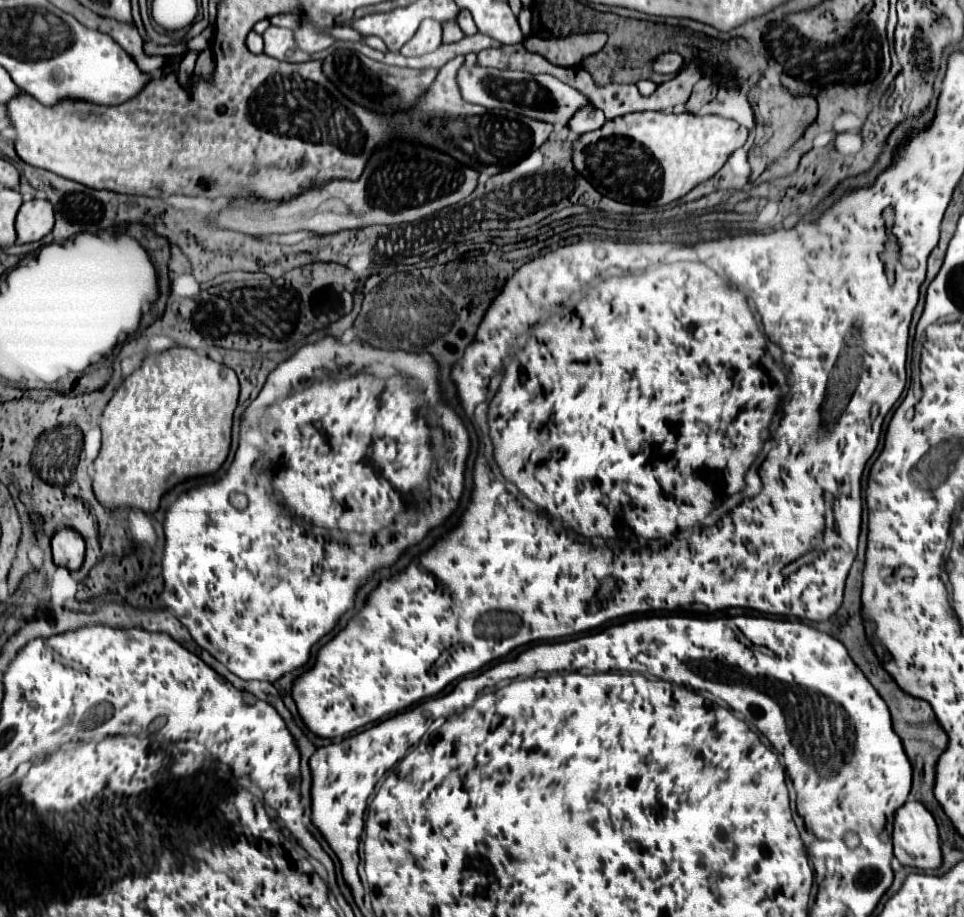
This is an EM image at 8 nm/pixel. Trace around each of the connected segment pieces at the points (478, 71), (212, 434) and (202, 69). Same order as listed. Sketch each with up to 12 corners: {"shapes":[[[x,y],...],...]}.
{"shapes":[[[457,72],[463,98],[565,126],[589,98],[555,76]],[[147,356],[109,400],[93,490],[155,512],[231,446],[239,382]],[[211,50],[199,54],[195,74],[209,78],[213,70]]]}

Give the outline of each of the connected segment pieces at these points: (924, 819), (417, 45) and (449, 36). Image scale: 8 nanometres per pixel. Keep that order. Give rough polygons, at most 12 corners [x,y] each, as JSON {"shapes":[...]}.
{"shapes":[[[907,800],[893,820],[903,866],[941,866],[935,818]],[[423,20],[401,48],[423,56],[441,46],[441,24]],[[459,26],[443,28],[443,42],[457,42],[465,34]]]}

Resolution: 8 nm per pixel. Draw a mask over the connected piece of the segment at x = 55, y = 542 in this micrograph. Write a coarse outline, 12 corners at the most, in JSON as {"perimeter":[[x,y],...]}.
{"perimeter":[[69,526],[53,534],[57,566],[77,570],[85,542]]}

